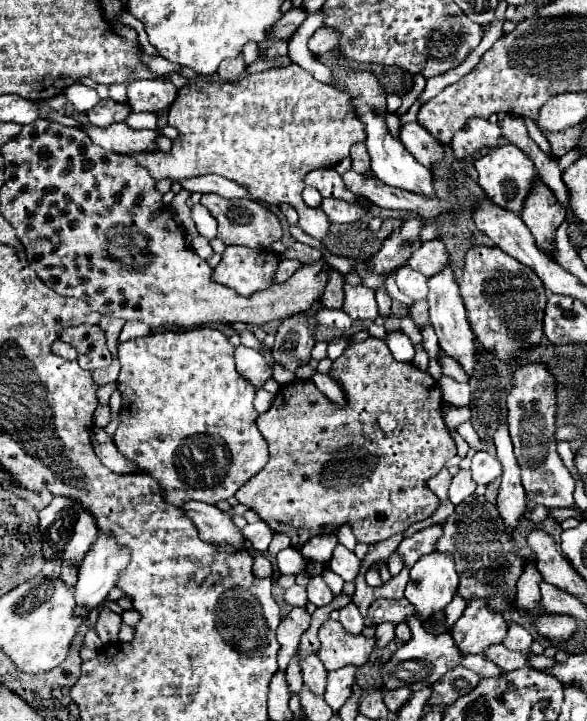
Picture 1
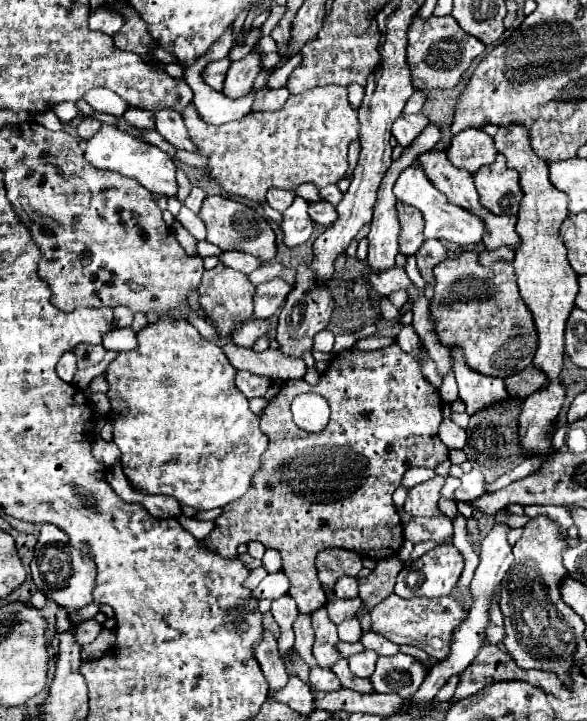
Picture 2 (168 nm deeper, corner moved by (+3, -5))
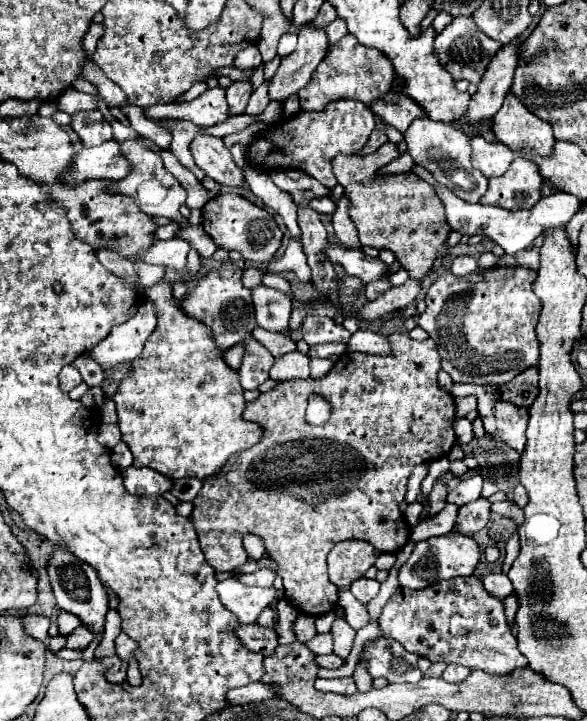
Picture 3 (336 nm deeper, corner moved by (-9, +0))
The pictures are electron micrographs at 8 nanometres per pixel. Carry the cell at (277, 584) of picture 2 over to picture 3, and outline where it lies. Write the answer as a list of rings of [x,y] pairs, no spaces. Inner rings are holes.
[[[238,580],[218,582],[216,590],[220,594],[222,604],[240,620],[240,624],[254,624],[266,606],[276,604],[280,600],[280,592],[274,586],[244,586]]]

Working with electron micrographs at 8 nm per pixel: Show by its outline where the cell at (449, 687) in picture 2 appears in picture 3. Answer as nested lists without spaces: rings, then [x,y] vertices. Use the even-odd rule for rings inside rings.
[[[450,664],[450,666],[444,670],[442,678],[444,678],[446,682],[462,682],[468,674],[470,674],[470,668],[460,666],[460,664]]]

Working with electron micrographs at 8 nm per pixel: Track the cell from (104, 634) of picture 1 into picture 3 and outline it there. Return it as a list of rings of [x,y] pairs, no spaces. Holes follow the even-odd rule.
[[[80,624],[80,626],[68,636],[66,648],[70,648],[70,650],[84,650],[84,648],[88,648],[88,644],[90,644],[92,640],[94,640],[94,632],[92,632],[88,626]]]

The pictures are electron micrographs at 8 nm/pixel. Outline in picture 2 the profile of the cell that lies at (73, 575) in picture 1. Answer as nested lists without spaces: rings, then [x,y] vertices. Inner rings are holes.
[[[62,607],[58,608],[55,627],[58,634],[63,633],[71,628],[71,623],[68,619],[68,612]]]

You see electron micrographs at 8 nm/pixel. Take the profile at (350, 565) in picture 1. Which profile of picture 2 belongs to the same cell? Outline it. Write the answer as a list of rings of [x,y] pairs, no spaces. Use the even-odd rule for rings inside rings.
[[[344,577],[336,583],[334,595],[340,599],[354,599],[356,597],[356,579],[354,577]]]

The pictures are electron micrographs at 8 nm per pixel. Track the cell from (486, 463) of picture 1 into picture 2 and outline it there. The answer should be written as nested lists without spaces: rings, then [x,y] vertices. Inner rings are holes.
[[[472,469],[470,473],[462,475],[462,485],[454,493],[454,501],[470,501],[482,493],[484,493],[484,477],[478,469]]]

